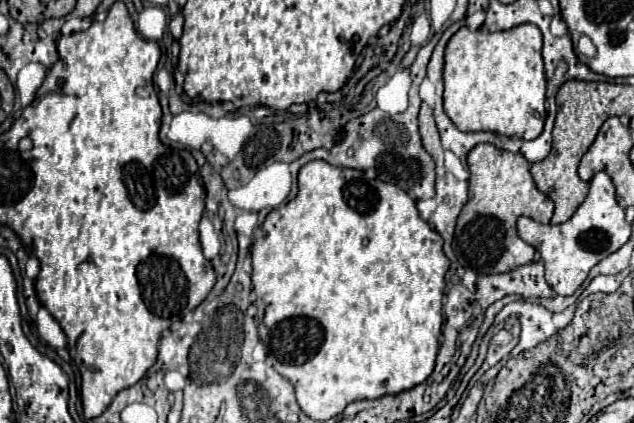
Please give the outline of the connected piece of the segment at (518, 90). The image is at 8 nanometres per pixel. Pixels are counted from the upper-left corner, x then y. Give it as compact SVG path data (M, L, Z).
M526 23L508 31L490 33L486 29L468 31L460 27L446 45L444 53L444 111L460 131L492 131L500 135L518 135L536 139L542 133L546 117L546 75L542 63L542 33Z

